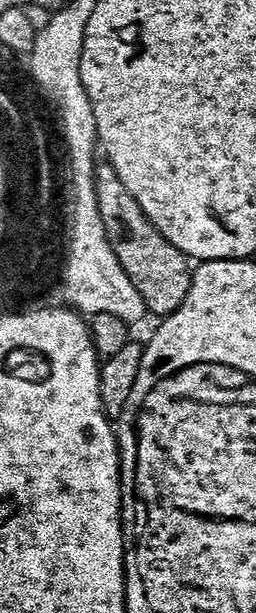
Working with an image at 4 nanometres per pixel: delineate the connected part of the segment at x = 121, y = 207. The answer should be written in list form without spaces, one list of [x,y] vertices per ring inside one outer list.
[[[110,164],[101,165],[96,171],[96,195],[110,248],[114,248],[118,264],[122,264],[126,276],[130,276],[130,284],[138,288],[142,300],[148,306],[148,314],[157,314],[157,319],[163,320],[178,312],[190,292],[193,263],[182,251],[174,248],[174,244],[170,244],[162,232],[158,232],[146,212],[142,212],[138,200],[126,192],[126,184],[122,184],[118,172]]]

